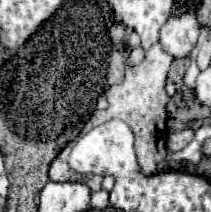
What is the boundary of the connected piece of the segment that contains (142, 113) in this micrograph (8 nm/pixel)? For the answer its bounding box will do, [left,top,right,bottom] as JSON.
[77,43,173,175]

